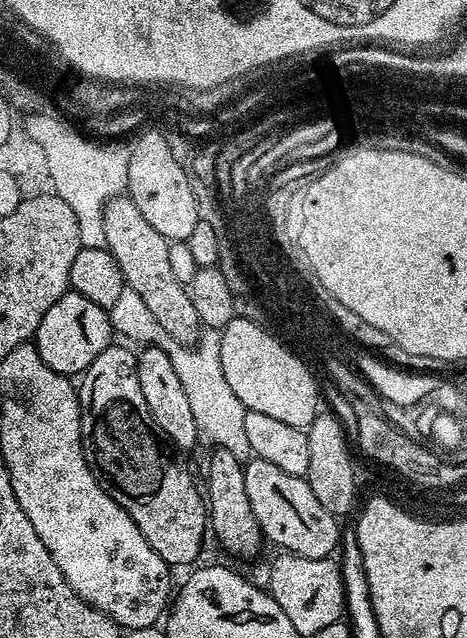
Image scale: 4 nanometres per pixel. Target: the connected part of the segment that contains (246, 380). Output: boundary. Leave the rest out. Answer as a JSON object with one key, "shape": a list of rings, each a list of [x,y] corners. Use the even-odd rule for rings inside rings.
{"shape":[[[235,316],[221,331],[221,363],[223,364],[223,376],[227,376],[227,384],[231,384],[231,392],[239,396],[239,400],[246,410],[251,412],[263,412],[274,420],[283,420],[283,424],[308,428],[317,419],[319,407],[317,407],[317,390],[319,383],[311,379],[309,374],[299,362],[294,361],[285,350],[272,338],[264,326],[249,318]]]}

